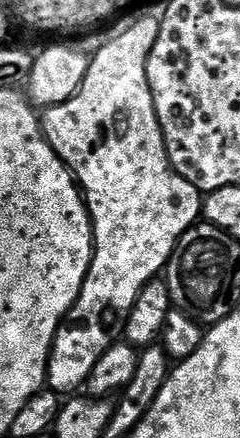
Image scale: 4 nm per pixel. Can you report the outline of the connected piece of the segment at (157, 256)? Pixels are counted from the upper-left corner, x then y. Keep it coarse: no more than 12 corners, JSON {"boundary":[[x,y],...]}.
{"boundary":[[133,23],[44,108],[93,222],[49,354],[77,393],[203,215]]}

